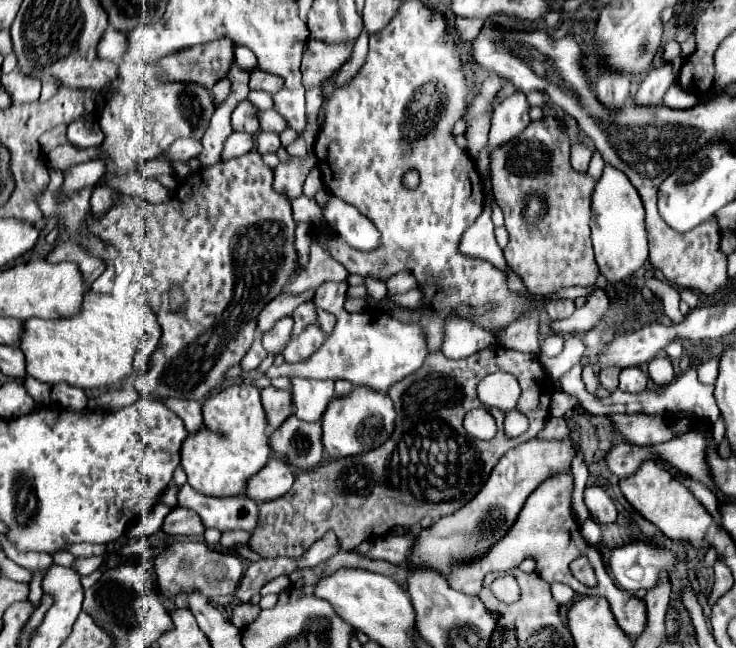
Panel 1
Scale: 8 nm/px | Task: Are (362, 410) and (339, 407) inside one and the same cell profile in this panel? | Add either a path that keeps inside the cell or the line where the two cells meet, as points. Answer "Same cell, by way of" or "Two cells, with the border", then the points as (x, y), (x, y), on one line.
Same cell, by way of (347, 404)

